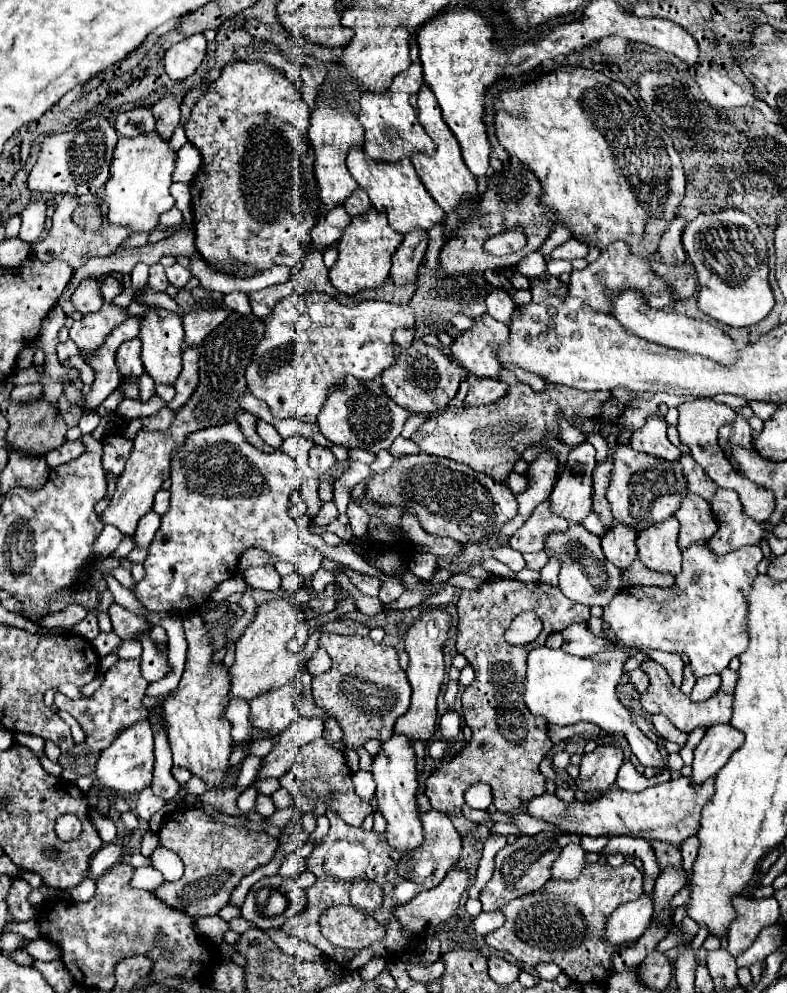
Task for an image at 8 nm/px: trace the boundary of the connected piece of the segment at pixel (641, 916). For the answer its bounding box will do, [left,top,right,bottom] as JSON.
[602,895,652,947]

